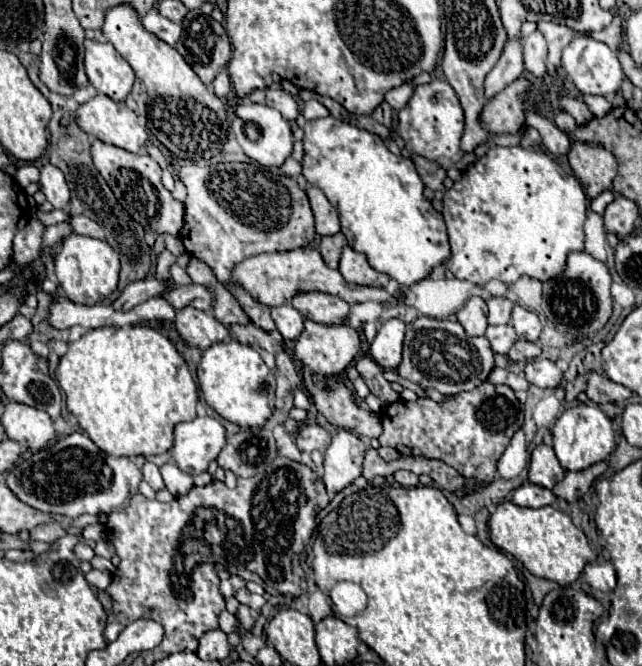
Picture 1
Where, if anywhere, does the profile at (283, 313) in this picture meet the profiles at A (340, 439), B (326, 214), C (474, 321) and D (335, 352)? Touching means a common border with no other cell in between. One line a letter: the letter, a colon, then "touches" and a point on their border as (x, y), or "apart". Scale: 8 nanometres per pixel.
A: apart
B: apart
C: apart
D: touches (302, 330)

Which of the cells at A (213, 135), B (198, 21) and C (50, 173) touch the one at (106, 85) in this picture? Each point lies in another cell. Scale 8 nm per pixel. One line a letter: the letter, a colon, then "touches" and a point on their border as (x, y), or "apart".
A: touches (125, 60)
B: apart
C: apart

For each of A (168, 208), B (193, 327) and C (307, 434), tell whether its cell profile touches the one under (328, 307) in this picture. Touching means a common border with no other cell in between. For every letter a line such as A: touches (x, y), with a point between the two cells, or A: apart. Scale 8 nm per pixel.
A: apart
B: apart
C: apart

